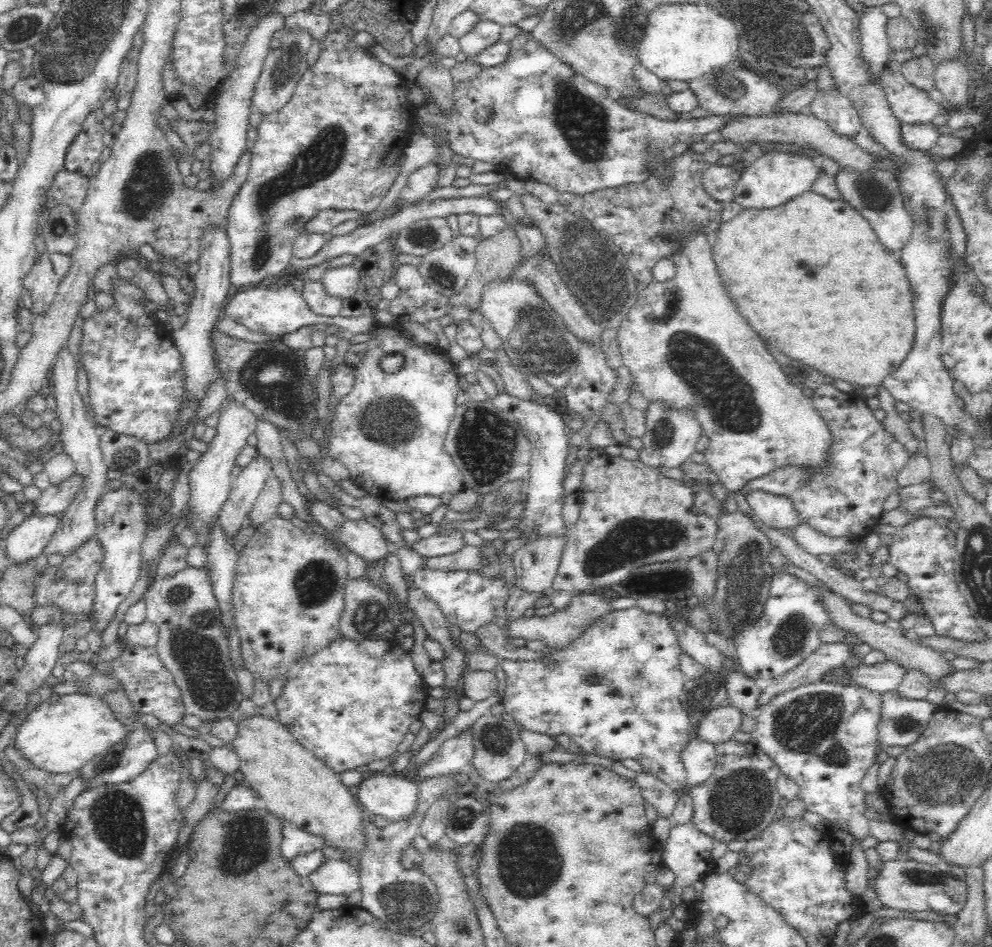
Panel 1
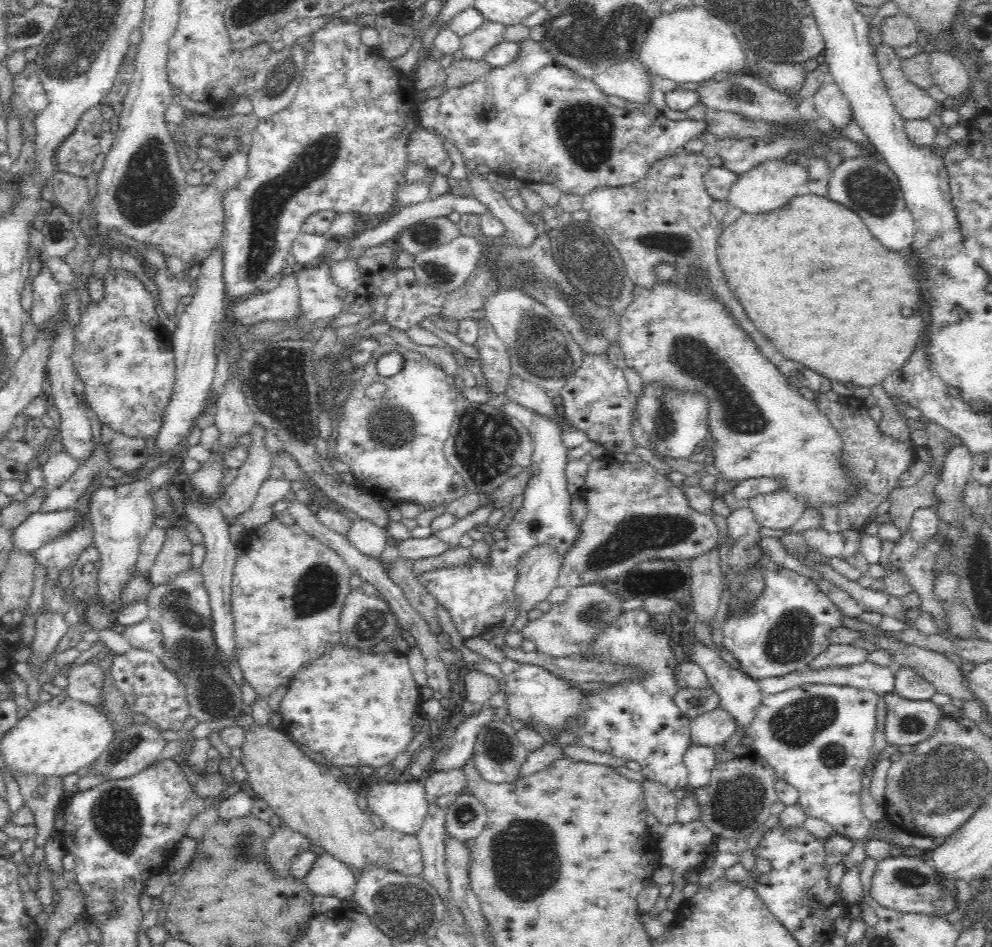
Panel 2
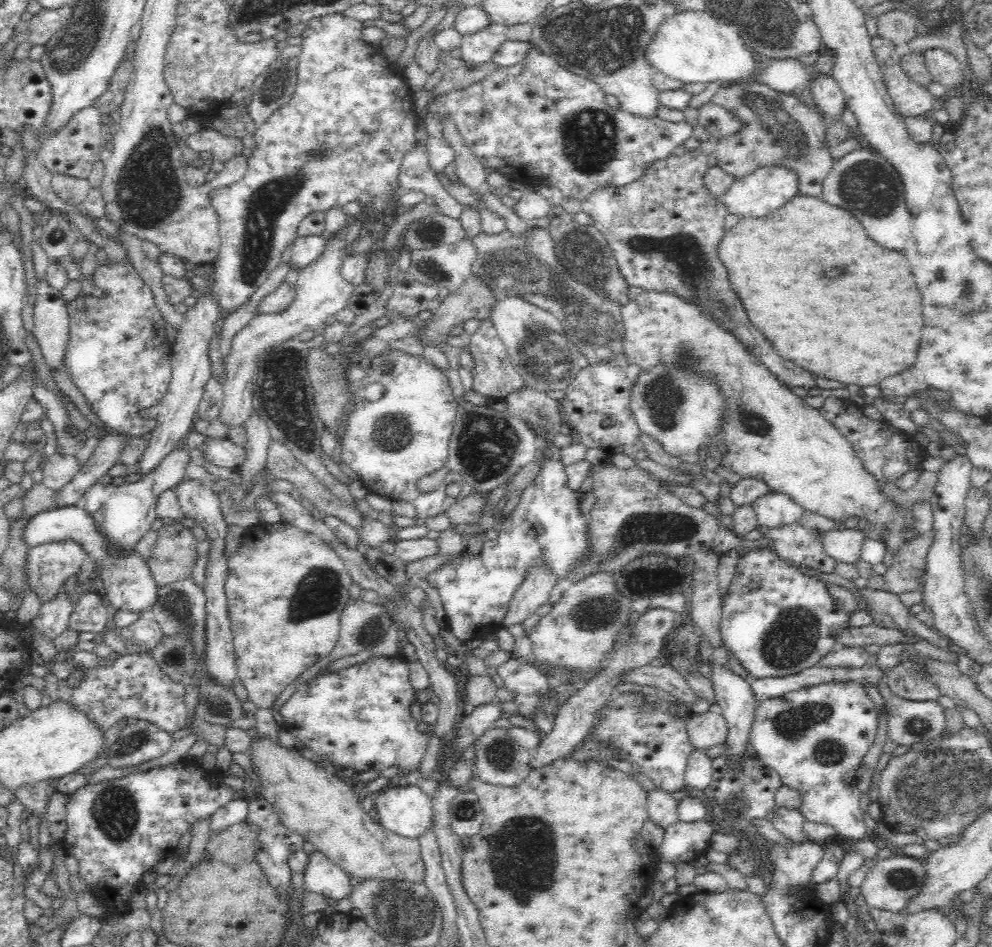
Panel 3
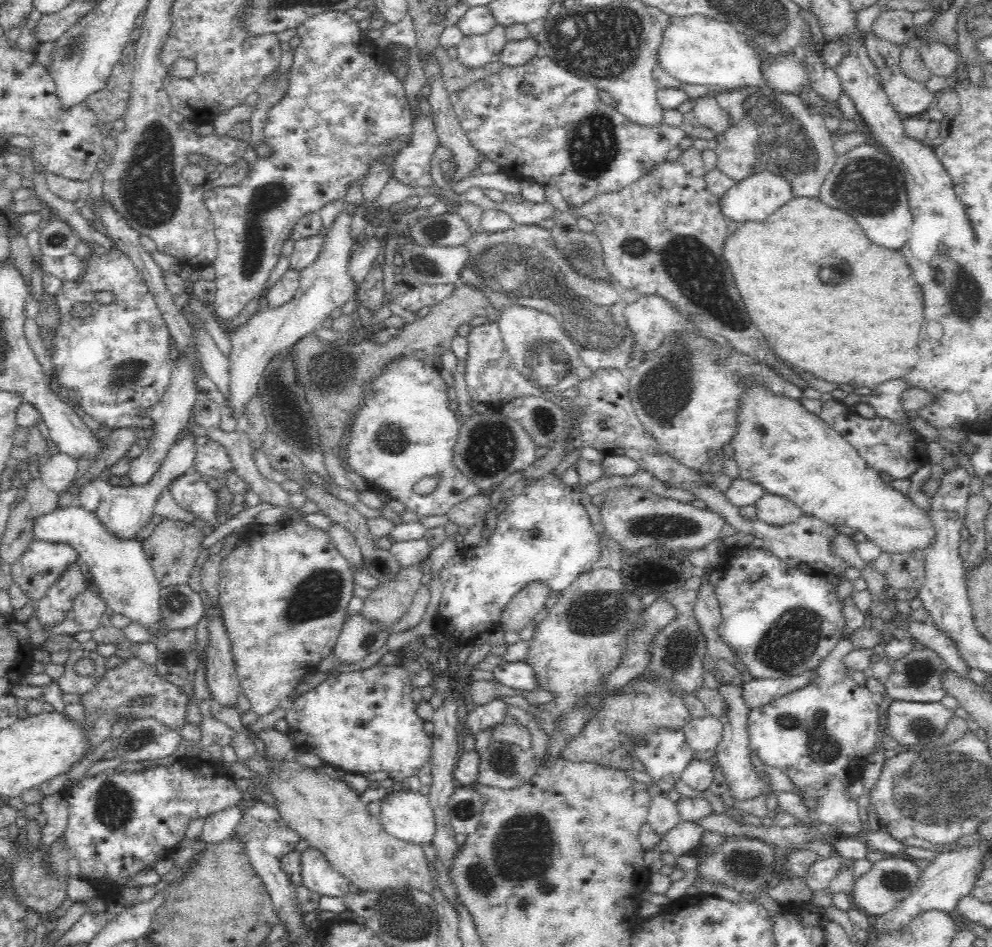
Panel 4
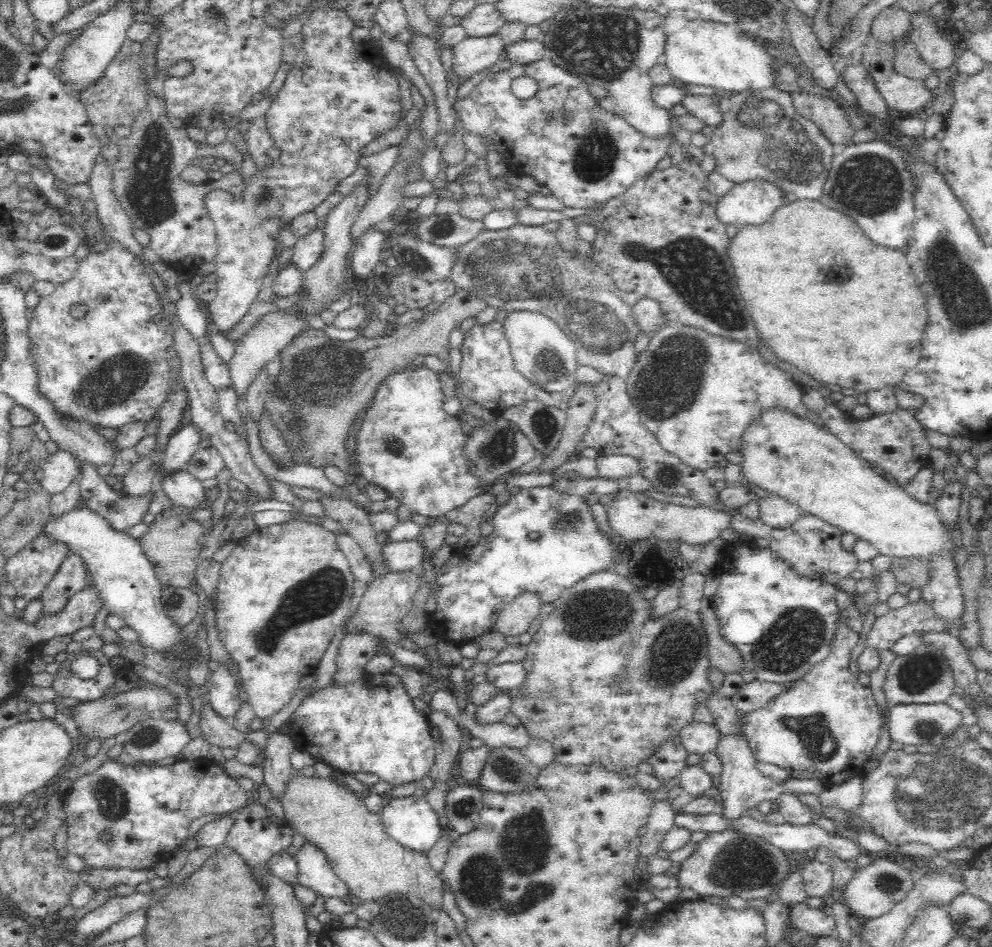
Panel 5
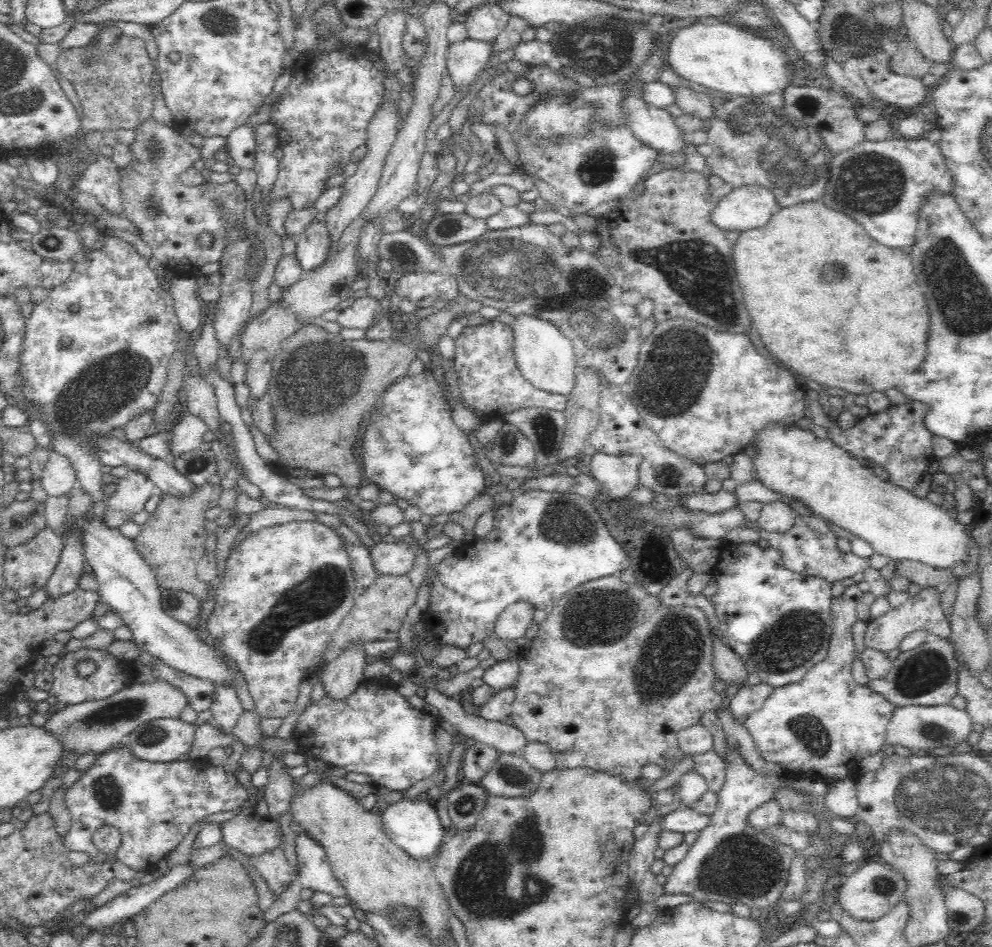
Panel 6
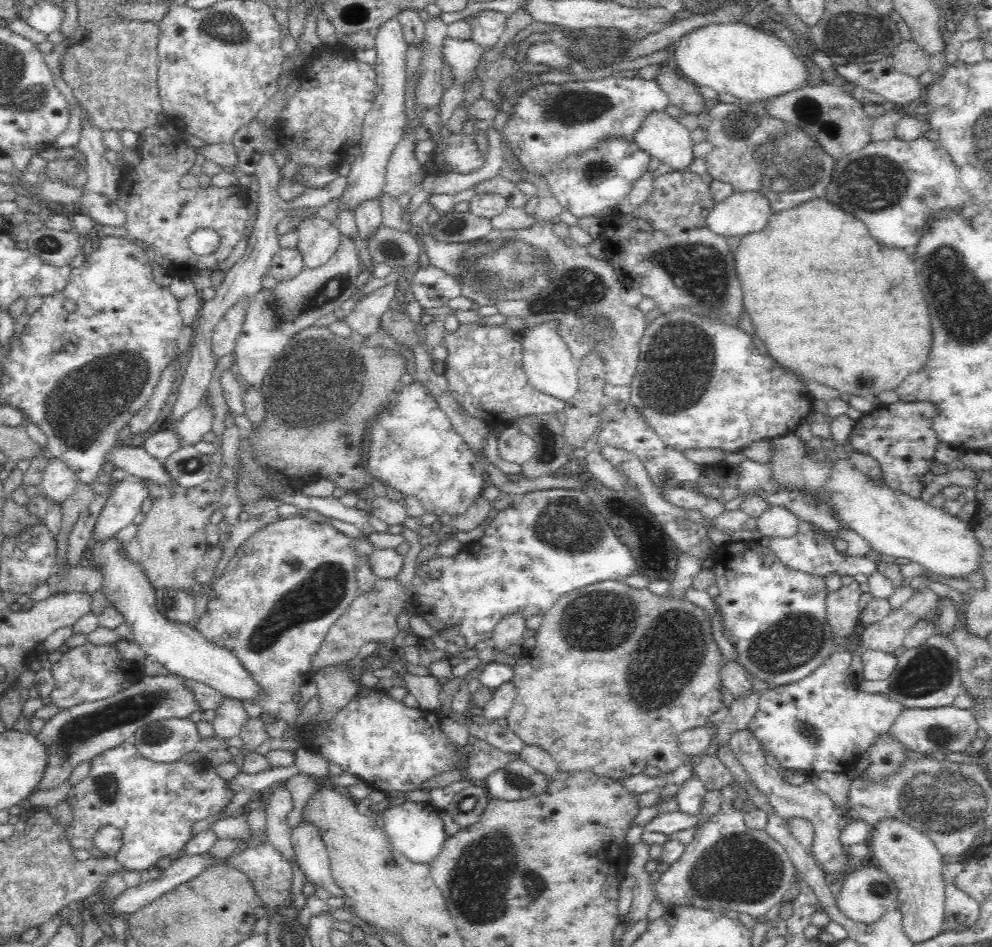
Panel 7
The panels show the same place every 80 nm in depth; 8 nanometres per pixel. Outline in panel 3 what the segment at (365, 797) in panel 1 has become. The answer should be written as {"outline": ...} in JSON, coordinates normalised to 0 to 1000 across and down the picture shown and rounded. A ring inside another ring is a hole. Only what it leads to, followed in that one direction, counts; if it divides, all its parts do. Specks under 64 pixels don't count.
{"outline":[[[402,823],[379,838],[376,851],[382,860],[379,866],[407,885],[421,885],[436,864],[434,841],[427,837],[423,827],[413,830]]]}

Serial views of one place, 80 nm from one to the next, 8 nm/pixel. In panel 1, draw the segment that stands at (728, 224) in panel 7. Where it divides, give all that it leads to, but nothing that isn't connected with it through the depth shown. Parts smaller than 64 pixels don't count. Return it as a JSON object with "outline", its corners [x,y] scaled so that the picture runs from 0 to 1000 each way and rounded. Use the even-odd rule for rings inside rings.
{"outline":[[[776,158],[768,162],[766,167],[752,175],[747,182],[746,192],[740,199],[740,213],[749,220],[763,221],[786,218],[798,209],[815,203],[821,196],[823,188],[827,187],[827,168],[815,163],[802,163],[794,158]]]}

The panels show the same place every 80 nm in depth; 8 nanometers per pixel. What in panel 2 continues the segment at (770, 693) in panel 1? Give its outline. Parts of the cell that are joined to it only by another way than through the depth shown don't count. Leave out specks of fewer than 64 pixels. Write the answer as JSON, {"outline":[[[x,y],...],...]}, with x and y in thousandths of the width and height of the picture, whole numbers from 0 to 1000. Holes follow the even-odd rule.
{"outline":[[[836,680],[835,684],[814,701],[814,707],[829,707],[844,703],[862,702],[874,697],[876,692],[872,684],[860,680]]]}

